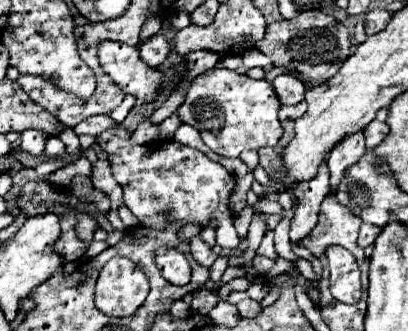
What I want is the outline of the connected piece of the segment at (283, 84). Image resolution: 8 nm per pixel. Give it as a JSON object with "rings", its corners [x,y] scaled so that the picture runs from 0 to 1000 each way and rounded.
{"rings":[[[708,221],[674,233],[669,239],[669,263],[674,263],[674,281],[679,281],[679,293],[684,293],[684,305],[694,317],[738,311],[748,299],[748,275],[752,275],[752,263],[733,239],[708,227]]]}

